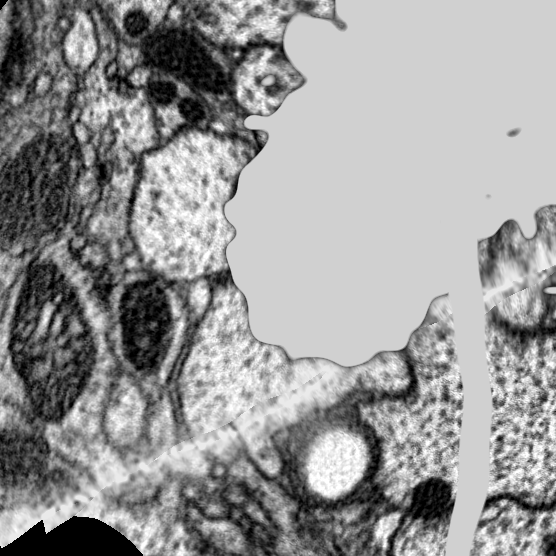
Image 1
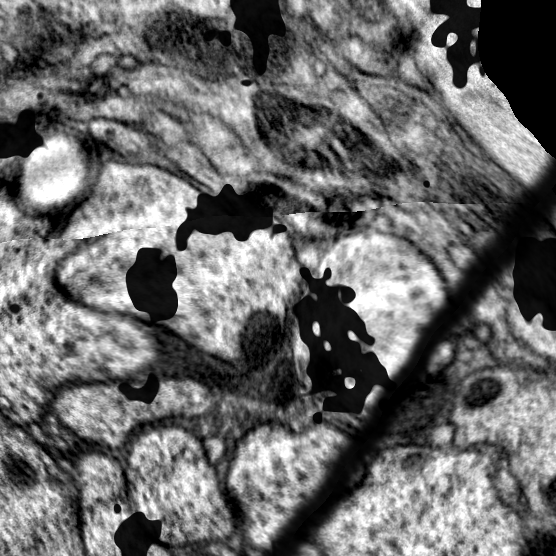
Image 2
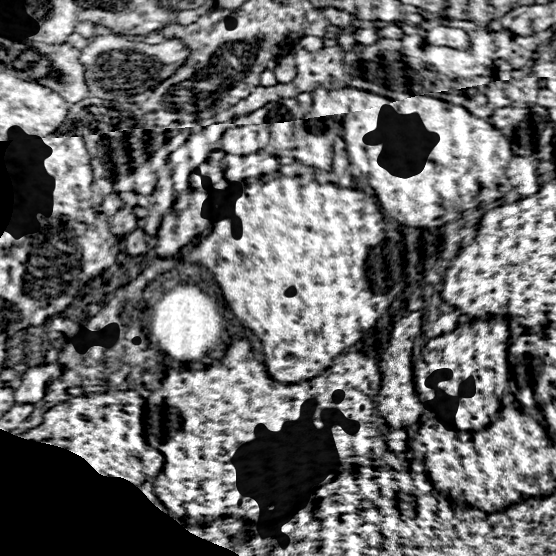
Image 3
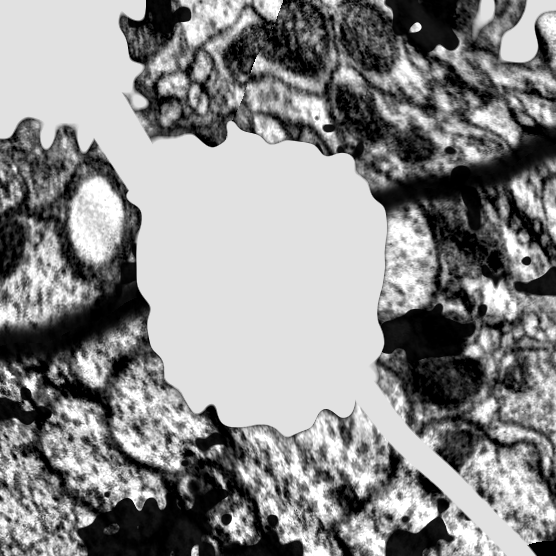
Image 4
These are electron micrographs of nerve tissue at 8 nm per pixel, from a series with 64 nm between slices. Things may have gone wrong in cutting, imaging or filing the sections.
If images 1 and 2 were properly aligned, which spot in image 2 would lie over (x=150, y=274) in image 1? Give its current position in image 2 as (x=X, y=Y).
(x=358, y=227)

